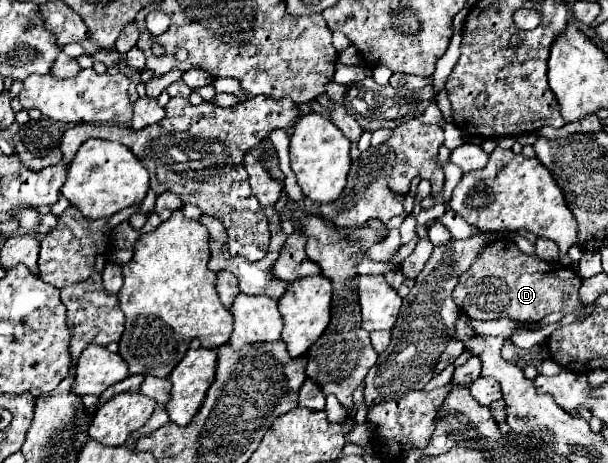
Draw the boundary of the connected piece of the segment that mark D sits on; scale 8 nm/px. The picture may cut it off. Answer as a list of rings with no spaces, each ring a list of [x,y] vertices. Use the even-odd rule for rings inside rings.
[[[496,239],[478,255],[472,267],[460,277],[454,289],[454,301],[472,319],[514,319],[520,323],[536,323],[552,311],[574,313],[582,309],[578,289],[582,279],[576,271],[560,263],[546,263],[542,259],[524,255],[514,241]],[[566,295],[566,297],[564,297]]]

